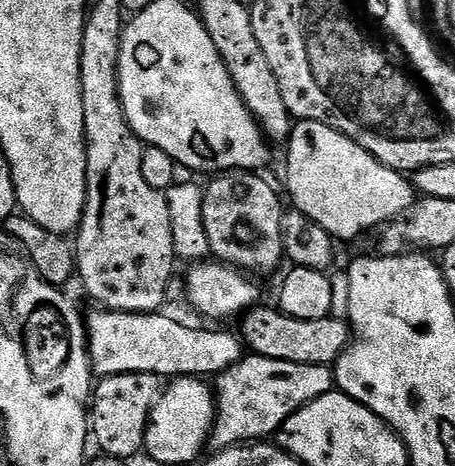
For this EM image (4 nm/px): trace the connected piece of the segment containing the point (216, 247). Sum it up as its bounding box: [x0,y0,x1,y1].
[203,171,286,275]

